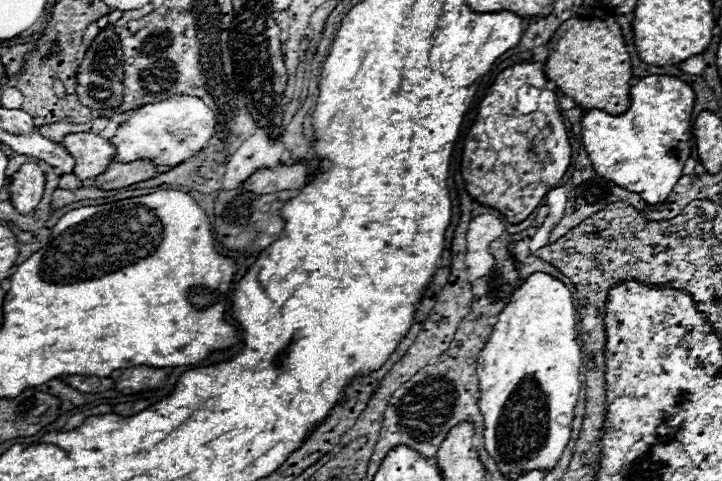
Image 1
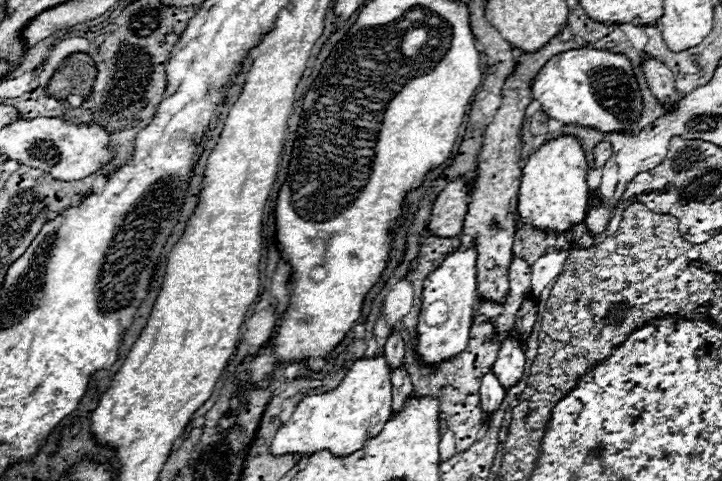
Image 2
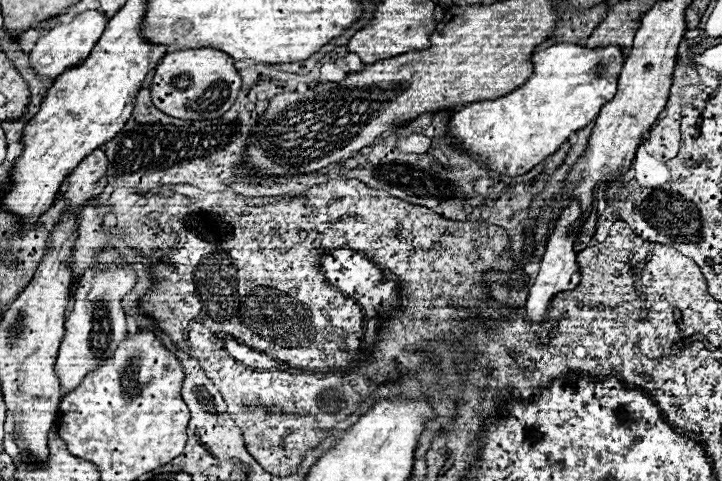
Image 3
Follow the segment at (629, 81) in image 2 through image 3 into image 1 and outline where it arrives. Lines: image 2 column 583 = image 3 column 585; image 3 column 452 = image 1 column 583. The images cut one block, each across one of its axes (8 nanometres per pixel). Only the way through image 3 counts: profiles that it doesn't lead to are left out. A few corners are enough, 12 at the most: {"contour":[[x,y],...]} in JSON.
{"contour":[[644,76],[630,108],[586,110],[600,176],[668,198],[692,148],[694,90]]}

